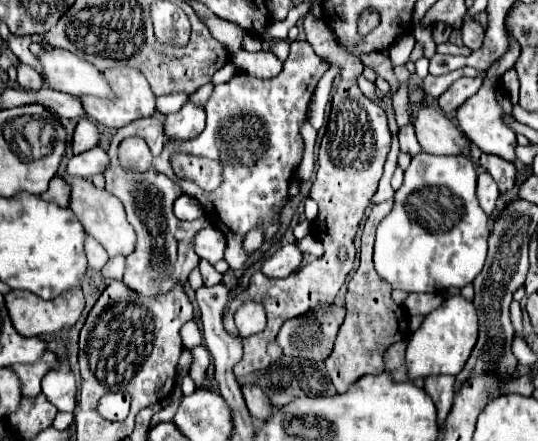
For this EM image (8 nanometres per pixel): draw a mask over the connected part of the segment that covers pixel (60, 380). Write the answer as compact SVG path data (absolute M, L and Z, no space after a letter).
M61 359L61 369L49 371L45 375L43 395L57 407L57 411L73 413L77 405L77 385L67 361Z

